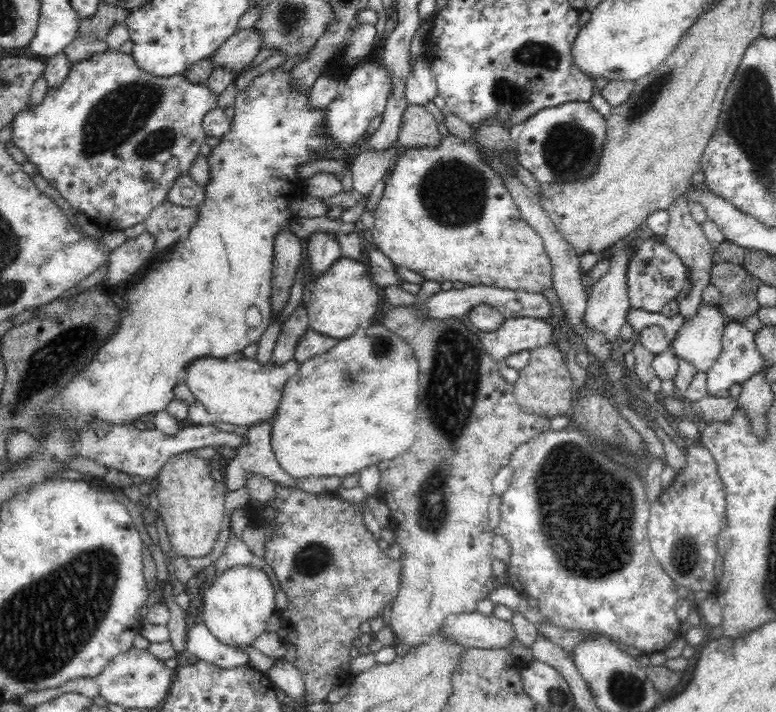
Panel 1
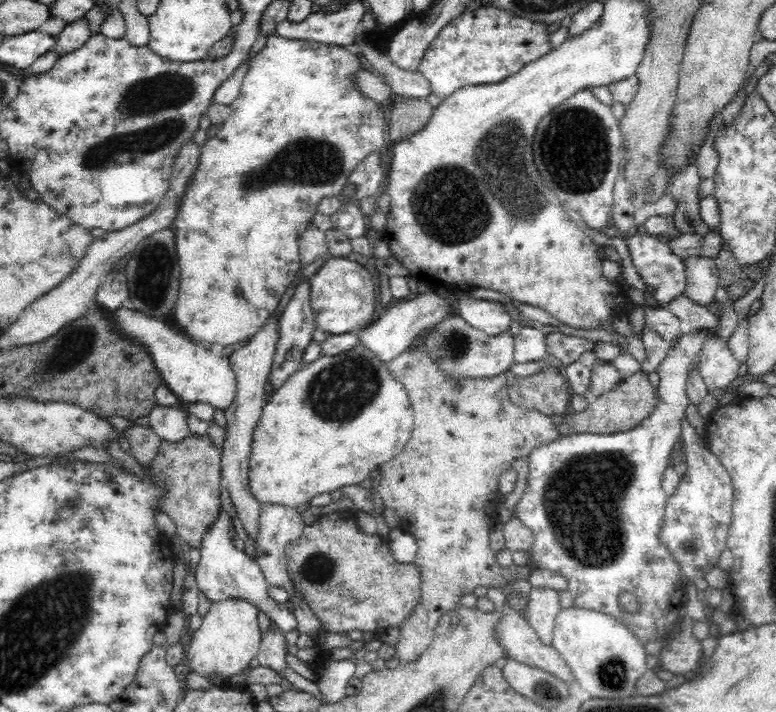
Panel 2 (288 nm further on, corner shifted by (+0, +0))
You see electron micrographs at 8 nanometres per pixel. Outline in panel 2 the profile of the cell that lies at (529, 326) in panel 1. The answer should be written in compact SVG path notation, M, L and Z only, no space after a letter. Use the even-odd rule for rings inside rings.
M452 312L450 316L444 316L438 324L424 328L416 340L414 346L430 358L432 364L440 368L444 376L450 378L466 378L466 380L478 380L478 378L492 378L512 368L514 364L514 340L510 332L504 332L500 336L490 338L482 330L476 330L470 326L458 312Z

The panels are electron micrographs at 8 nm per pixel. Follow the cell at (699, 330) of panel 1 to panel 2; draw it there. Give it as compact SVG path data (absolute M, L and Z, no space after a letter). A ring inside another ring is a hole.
M712 336L706 340L706 348L698 366L710 394L726 390L740 376L740 362L732 356L728 344L722 338Z

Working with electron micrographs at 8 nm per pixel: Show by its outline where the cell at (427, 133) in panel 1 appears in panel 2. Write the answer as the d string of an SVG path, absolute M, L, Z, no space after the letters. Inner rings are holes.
M396 98L388 122L390 144L398 144L420 132L432 118L432 112L434 108L428 104L428 98Z

